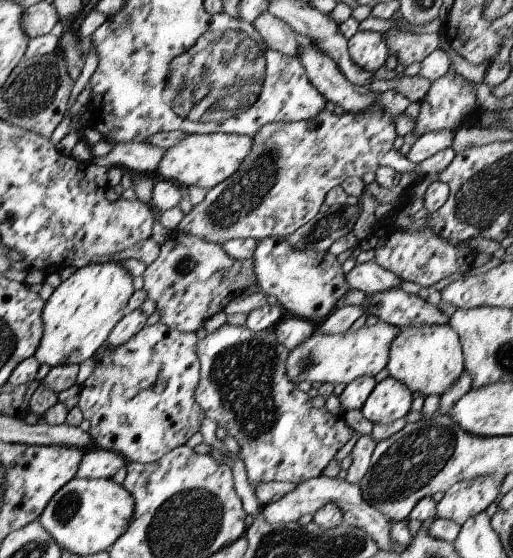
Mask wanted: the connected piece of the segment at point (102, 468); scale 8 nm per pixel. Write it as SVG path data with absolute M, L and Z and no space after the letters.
M94 447L83 452L82 461L78 466L76 477L83 479L112 479L118 470L127 466L121 454L112 450L102 450Z

